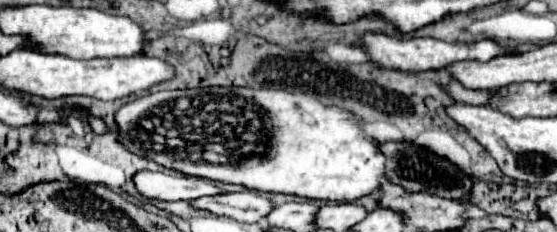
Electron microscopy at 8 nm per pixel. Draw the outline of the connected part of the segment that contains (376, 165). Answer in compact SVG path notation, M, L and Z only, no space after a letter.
M238 86L164 90L124 104L116 112L116 122L120 126L120 142L130 152L188 176L242 184L250 190L294 194L308 200L350 202L378 192L380 184L388 182L384 176L386 156L380 152L378 142L366 134L364 122L346 108L326 106L308 94Z

